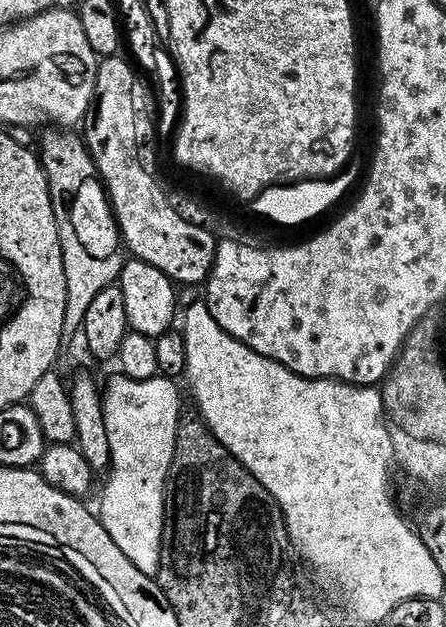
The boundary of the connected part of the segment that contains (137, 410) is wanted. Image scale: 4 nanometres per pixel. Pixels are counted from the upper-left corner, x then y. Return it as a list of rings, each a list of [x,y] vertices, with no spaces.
[[[115,373],[103,390],[105,428],[109,435],[109,480],[101,498],[101,524],[131,562],[156,579],[160,568],[165,523],[165,488],[174,461],[178,426],[182,419],[181,394],[174,379],[158,376],[137,381]]]

